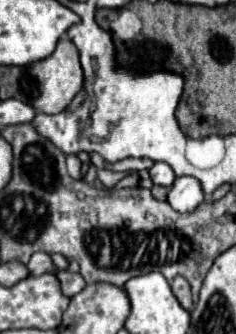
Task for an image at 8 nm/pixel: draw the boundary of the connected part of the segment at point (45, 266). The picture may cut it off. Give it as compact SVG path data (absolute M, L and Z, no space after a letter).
M34 253L26 267L28 267L30 275L34 275L34 277L44 275L44 273L56 273L56 267L54 267L52 257L48 253Z

